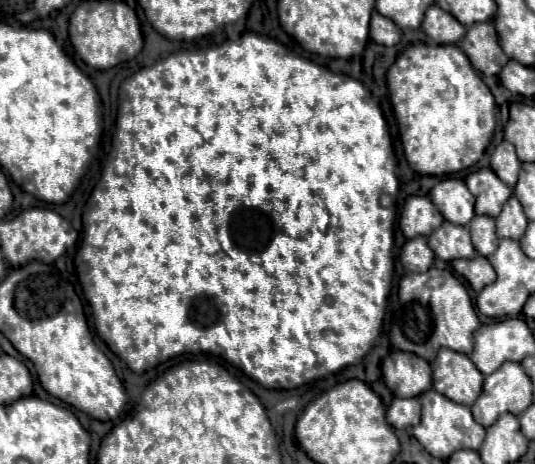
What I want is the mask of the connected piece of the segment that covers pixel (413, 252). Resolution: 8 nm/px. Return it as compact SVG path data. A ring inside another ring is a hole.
M419 236L419 238L413 238L413 240L405 242L399 258L401 258L401 264L409 272L427 272L433 266L435 254L427 246L427 240L423 236Z

